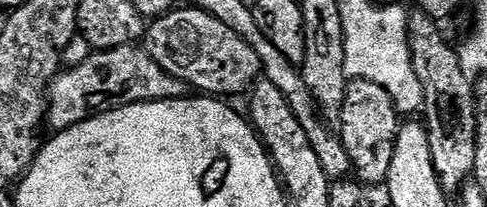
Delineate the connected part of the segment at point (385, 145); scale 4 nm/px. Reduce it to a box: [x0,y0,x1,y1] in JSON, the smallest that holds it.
[337,80,401,186]

